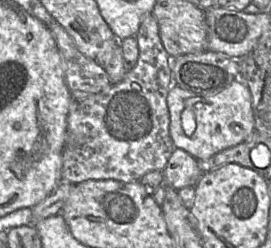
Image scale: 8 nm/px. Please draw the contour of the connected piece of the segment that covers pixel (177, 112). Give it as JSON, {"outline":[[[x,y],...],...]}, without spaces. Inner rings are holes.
{"outline":[[[239,77],[226,88],[213,95],[198,95],[173,85],[167,95],[169,135],[176,148],[182,149],[196,160],[207,160],[216,153],[245,141],[254,131],[251,94],[244,79]]]}

